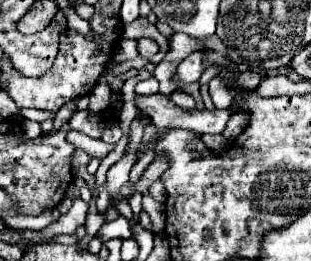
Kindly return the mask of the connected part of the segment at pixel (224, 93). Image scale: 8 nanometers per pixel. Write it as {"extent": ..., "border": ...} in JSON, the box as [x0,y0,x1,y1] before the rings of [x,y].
{"extent":[209,77,231,109],"border":[[[215,77],[209,83],[209,95],[217,109],[227,109],[231,105],[231,91],[227,91],[227,87],[223,87],[223,79],[219,79],[219,77]]]}

